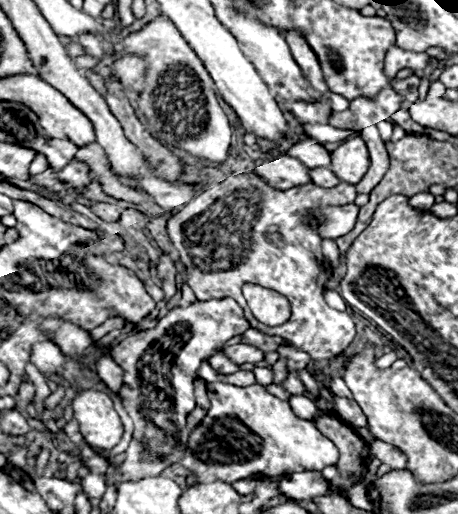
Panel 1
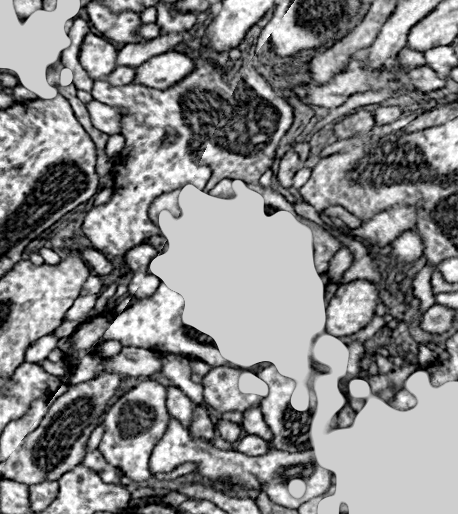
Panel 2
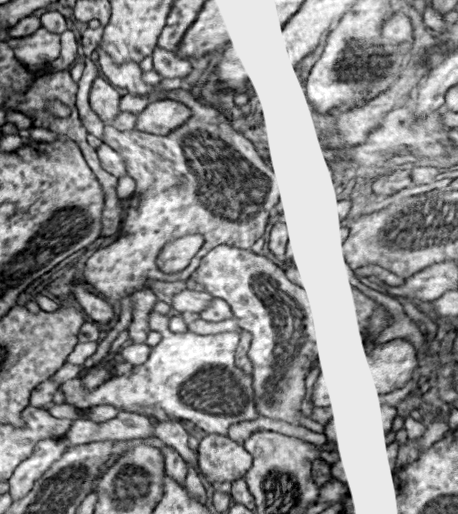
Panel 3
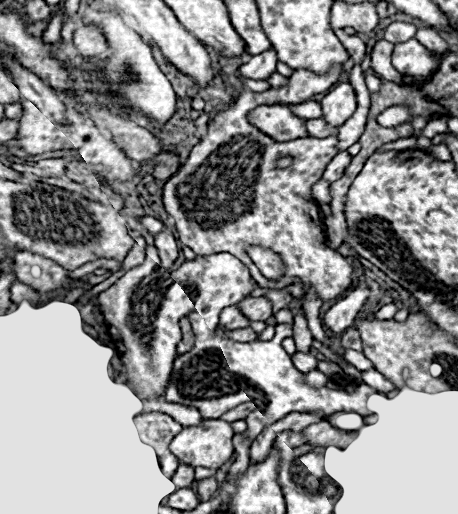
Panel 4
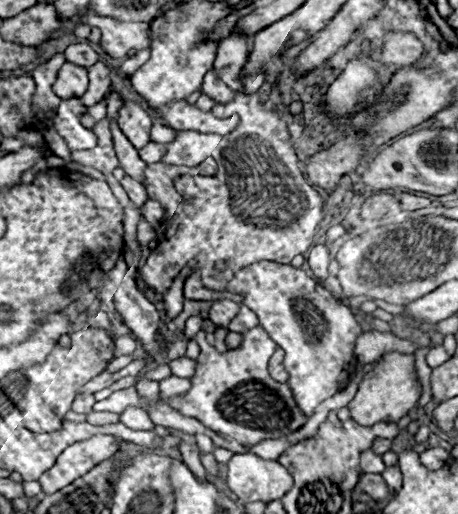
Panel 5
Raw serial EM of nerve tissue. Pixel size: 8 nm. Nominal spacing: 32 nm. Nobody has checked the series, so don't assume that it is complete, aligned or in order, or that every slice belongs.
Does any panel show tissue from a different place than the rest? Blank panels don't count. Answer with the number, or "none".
none

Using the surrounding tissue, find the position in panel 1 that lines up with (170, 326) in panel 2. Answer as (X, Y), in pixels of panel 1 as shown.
(275, 447)

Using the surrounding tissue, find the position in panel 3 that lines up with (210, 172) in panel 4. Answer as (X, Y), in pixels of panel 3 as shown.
(232, 165)

